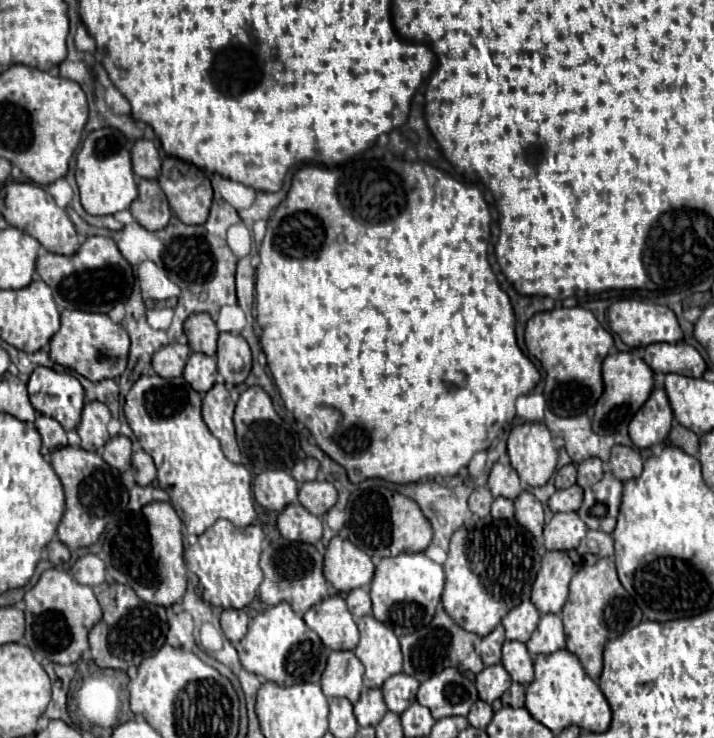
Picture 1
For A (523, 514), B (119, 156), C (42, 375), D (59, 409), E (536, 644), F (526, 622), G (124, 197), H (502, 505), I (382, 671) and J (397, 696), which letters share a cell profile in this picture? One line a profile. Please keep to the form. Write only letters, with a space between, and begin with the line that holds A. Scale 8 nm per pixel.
A
B G
C D
E
F
H
I
J

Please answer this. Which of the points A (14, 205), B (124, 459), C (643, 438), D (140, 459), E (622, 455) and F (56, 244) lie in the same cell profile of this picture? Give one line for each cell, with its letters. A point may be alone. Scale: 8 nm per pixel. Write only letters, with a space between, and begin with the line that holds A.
A F
B
C
D
E

